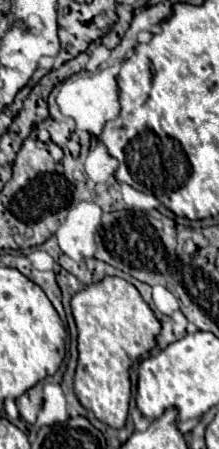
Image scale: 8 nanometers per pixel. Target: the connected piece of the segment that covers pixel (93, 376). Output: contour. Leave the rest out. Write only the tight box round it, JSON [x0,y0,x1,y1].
[70,276,160,428]

